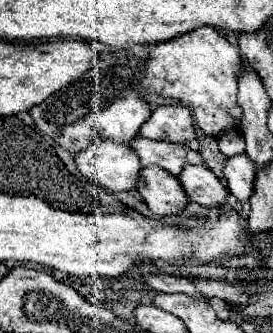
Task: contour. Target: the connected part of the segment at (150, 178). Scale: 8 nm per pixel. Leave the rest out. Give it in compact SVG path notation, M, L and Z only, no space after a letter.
M157 165L143 169L137 191L155 215L177 215L187 205L187 195L179 179Z

